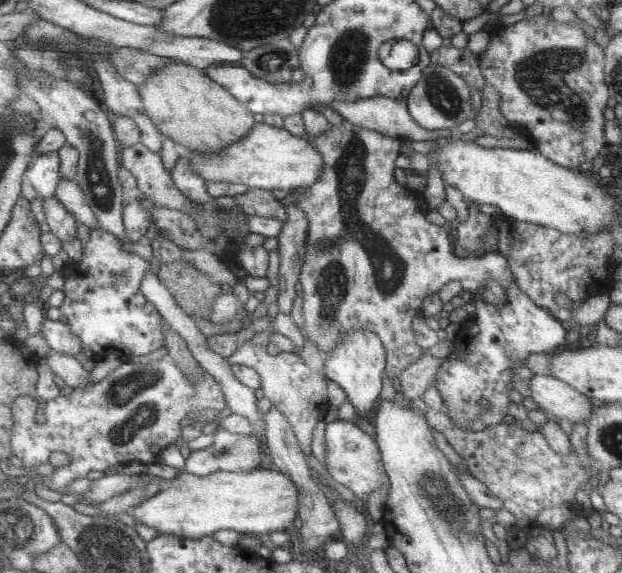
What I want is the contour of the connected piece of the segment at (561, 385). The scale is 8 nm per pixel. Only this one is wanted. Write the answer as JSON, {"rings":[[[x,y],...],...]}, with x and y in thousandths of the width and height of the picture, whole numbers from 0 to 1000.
{"rings":[[[857,653],[849,670],[854,696],[886,728],[912,731],[918,738],[944,738],[953,709],[949,698],[912,668],[884,654]]]}

